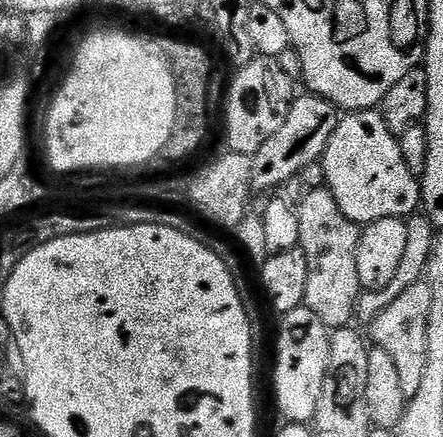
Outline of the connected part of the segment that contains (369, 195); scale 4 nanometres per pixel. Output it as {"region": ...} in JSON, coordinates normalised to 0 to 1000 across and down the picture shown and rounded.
{"region":[[[862,254],[783,256],[752,297],[725,368],[736,428],[770,471],[770,490],[826,517],[860,499],[926,499],[950,476],[950,412],[919,375],[914,352],[869,279]]]}

